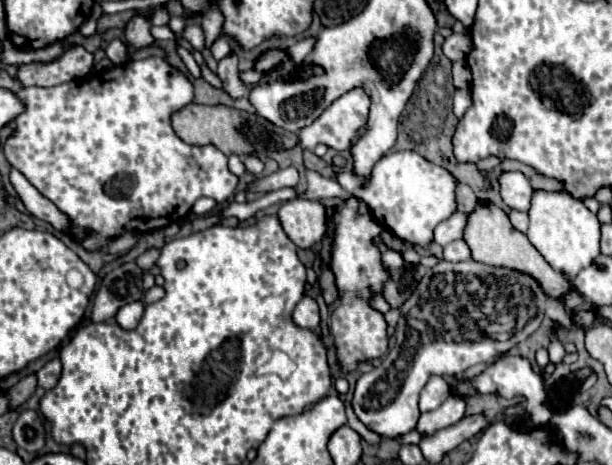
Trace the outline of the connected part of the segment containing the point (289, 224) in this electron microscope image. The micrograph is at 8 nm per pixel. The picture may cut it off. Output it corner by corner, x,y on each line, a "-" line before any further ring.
293,198
279,210
279,220
285,234
299,248
311,248
327,234
327,212
317,200

